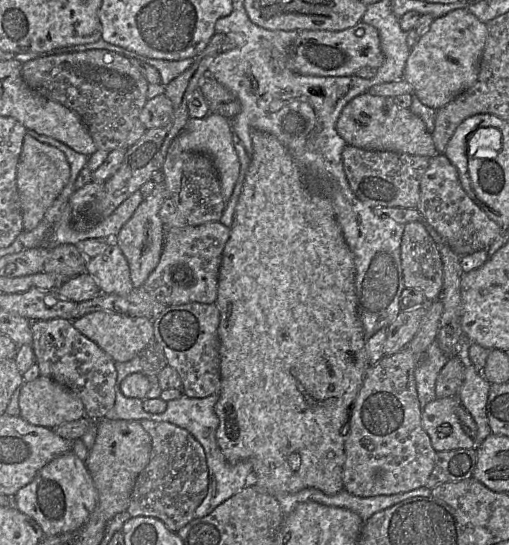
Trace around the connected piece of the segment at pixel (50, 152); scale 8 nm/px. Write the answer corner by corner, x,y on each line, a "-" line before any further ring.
29,133
25,135
17,168
17,189
23,231
31,231
40,224
46,212
67,185
70,175
70,164
60,149
37,140

